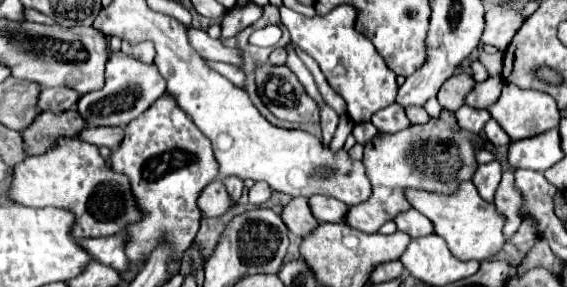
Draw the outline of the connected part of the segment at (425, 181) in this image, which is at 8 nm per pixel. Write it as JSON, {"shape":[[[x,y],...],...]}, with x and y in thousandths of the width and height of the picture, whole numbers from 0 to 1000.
{"shape":[[[778,383],[771,411],[760,411],[746,439],[725,432],[721,446],[700,467],[668,460],[658,488],[644,502],[644,537],[640,537],[640,571],[658,641],[658,676],[647,704],[619,718],[608,774],[619,794],[658,815],[679,774],[693,767],[704,739],[725,725],[721,697],[714,690],[718,655],[735,655],[771,676],[806,669],[813,634],[834,620],[841,592],[838,523],[845,516],[855,516],[855,481],[810,446],[802,397],[792,383]]]}

